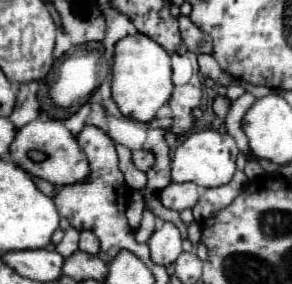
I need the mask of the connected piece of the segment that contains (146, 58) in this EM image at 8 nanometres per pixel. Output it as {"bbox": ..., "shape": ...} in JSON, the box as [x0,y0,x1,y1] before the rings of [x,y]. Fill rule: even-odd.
{"bbox":[112,33,202,129],"shape":[[[134,33],[128,35],[124,39],[120,39],[116,43],[116,51],[114,51],[114,65],[112,65],[112,99],[116,101],[118,109],[122,111],[124,117],[136,119],[136,121],[152,121],[159,118],[159,128],[166,129],[164,123],[172,117],[172,109],[169,105],[174,93],[174,87],[182,87],[190,81],[184,83],[176,83],[176,77],[184,77],[188,75],[188,69],[192,69],[192,77],[198,73],[198,77],[202,81],[199,73],[197,55],[186,50],[181,54],[168,55],[156,41],[152,41],[150,37],[142,35],[142,33]],[[176,55],[186,55],[186,65],[184,69],[176,69],[174,57]]]}

